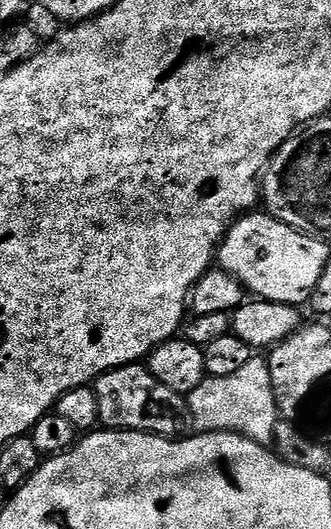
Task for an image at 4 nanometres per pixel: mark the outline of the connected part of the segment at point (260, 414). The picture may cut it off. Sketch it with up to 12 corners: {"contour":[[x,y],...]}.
{"contour":[[267,359],[187,393],[197,433],[265,446],[278,413]]}

